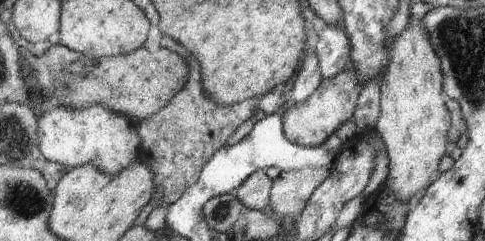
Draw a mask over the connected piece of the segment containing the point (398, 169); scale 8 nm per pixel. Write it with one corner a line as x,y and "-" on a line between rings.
413,18
408,22
406,29
396,35
390,42
390,65
381,79
380,85
380,114
374,129
380,134
386,146
388,156
388,175
385,181
386,189
392,191
392,195
398,201
409,202
416,193
430,187
430,178
438,171
440,160
449,153
450,146
448,132
451,119
446,101
450,99
442,89
443,75
440,67
440,59
434,53
434,47
428,39
428,33
424,31
421,21

